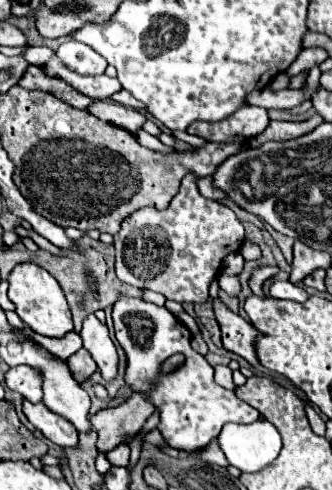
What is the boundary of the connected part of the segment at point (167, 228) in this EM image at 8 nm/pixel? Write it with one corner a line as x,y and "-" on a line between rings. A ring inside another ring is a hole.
188,172
182,178
180,192
166,210
140,208
122,222
122,230
114,238
116,276
122,282
160,292
180,304
202,304
210,300
208,286
220,272
222,258
240,250
244,226
226,204
204,198
196,182
198,176

